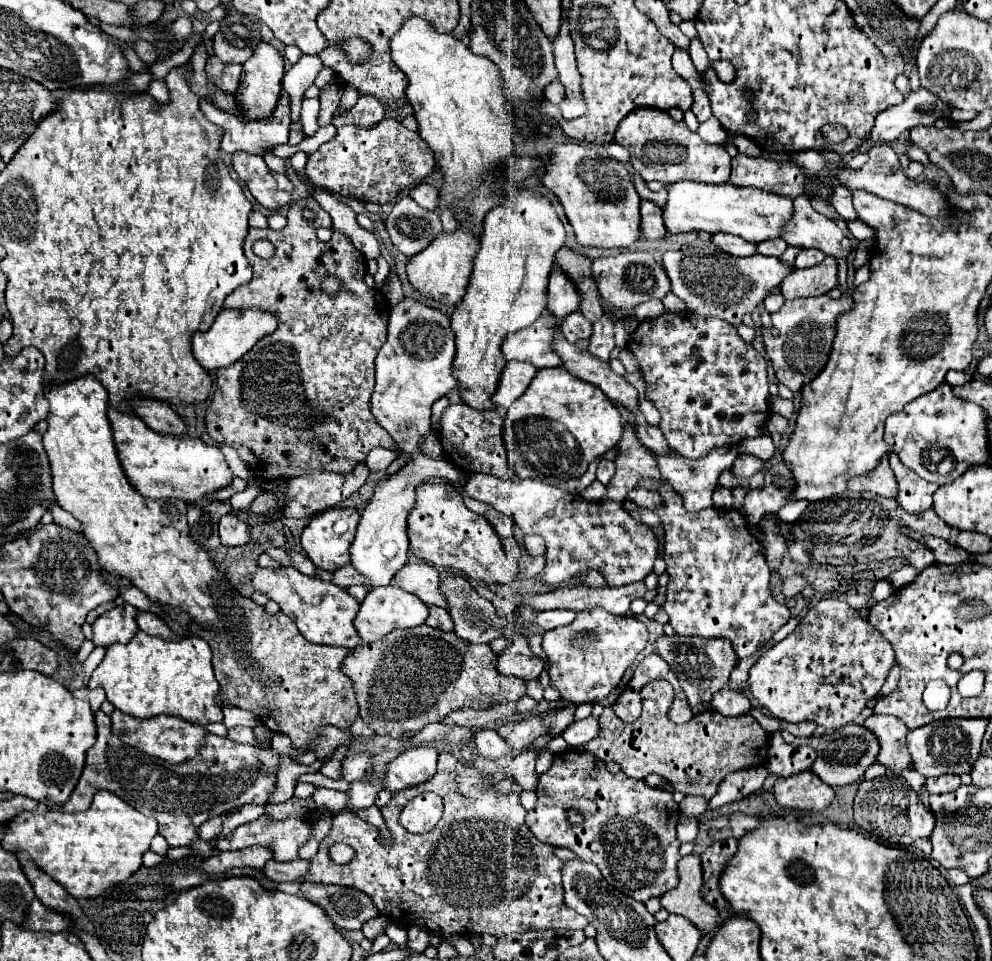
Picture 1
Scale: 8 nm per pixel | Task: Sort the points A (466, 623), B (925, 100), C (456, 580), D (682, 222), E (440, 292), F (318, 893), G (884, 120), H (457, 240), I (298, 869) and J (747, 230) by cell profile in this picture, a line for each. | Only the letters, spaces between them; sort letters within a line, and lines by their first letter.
A C
B G
D J
E H
F
I

